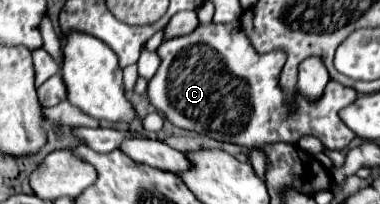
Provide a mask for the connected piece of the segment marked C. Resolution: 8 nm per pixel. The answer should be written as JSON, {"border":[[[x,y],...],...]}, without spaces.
{"border":[[[227,23],[227,25],[199,25],[193,33],[175,37],[171,41],[161,43],[157,49],[161,57],[161,65],[151,77],[147,85],[147,99],[153,107],[157,107],[173,125],[213,137],[217,141],[229,141],[237,145],[245,145],[249,149],[263,147],[267,143],[297,143],[303,135],[317,137],[327,149],[343,149],[351,143],[355,133],[343,125],[339,111],[351,105],[357,99],[357,91],[351,87],[343,87],[335,81],[331,81],[323,93],[323,97],[315,103],[307,103],[299,93],[295,93],[297,111],[289,113],[285,107],[285,95],[279,91],[279,73],[287,61],[287,53],[283,49],[275,49],[271,53],[259,55],[245,33],[239,29],[239,23]]]}

